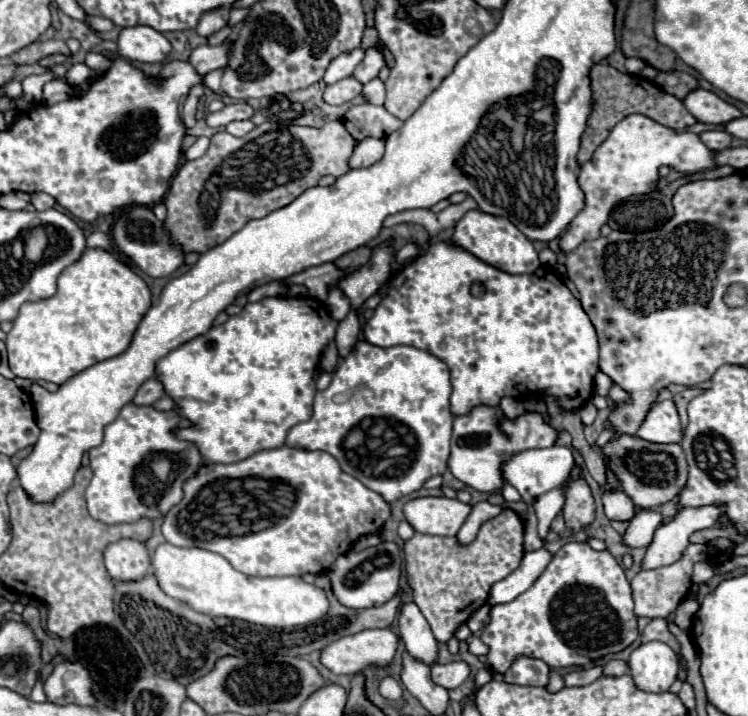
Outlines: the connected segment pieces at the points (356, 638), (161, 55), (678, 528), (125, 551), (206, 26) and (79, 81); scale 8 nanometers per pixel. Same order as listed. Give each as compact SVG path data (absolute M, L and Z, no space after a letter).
M390 628L364 630L352 636L334 640L320 652L320 664L332 674L356 674L372 664L386 666L392 662L398 646L398 636Z
M150 26L122 28L118 34L118 54L132 62L162 62L170 52L170 42Z
M708 504L700 508L680 510L670 522L660 524L660 528L656 528L652 544L648 544L646 548L642 568L650 570L676 562L690 544L688 536L696 530L712 528L724 512L724 504Z
M120 540L104 550L104 562L114 582L132 582L148 576L150 554L138 540Z
M214 8L214 10L204 12L204 16L200 16L200 22L196 26L196 32L200 36L204 36L204 38L208 38L210 34L218 32L220 28L226 26L228 12L230 12L230 8Z
M72 64L70 70L66 72L66 82L70 86L82 86L84 82L92 82L94 78L98 78L98 74L86 64Z

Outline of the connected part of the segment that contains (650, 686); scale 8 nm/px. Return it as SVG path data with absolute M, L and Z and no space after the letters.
M664 642L640 644L628 658L630 676L644 692L666 692L678 676L680 660Z

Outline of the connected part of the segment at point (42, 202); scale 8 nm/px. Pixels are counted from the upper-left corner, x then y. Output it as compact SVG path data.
M38 192L38 194L32 196L32 206L34 206L36 210L48 210L48 208L56 206L56 200L50 198L50 196L44 194L44 192Z

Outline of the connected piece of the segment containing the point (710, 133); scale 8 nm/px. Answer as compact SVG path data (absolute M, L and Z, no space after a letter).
M706 130L706 132L700 134L700 140L702 140L708 148L720 152L720 150L730 148L732 136L730 136L728 132L722 132L722 130Z

